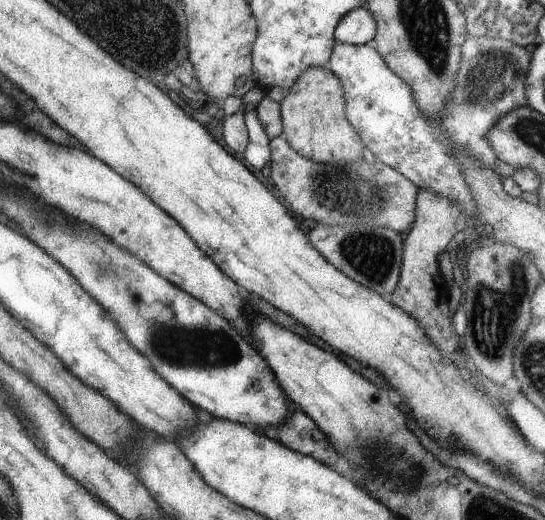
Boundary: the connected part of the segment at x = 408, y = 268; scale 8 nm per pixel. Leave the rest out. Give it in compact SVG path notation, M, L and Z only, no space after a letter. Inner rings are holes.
M426 189L417 192L416 218L412 222L411 232L404 237L403 264L399 284L391 294L391 303L413 316L427 332L431 344L435 344L444 355L462 349L462 338L453 326L453 317L449 310L450 290L448 282L441 274L438 256L445 251L457 232L474 225L472 219L467 218L451 200Z

